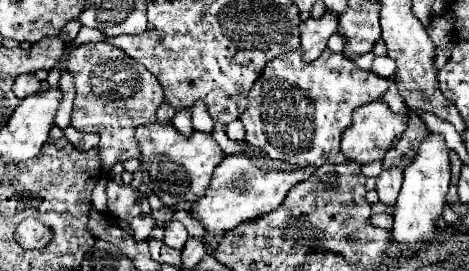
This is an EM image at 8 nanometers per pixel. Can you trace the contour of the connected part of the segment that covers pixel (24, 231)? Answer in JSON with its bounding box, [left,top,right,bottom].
[16,221,50,249]

